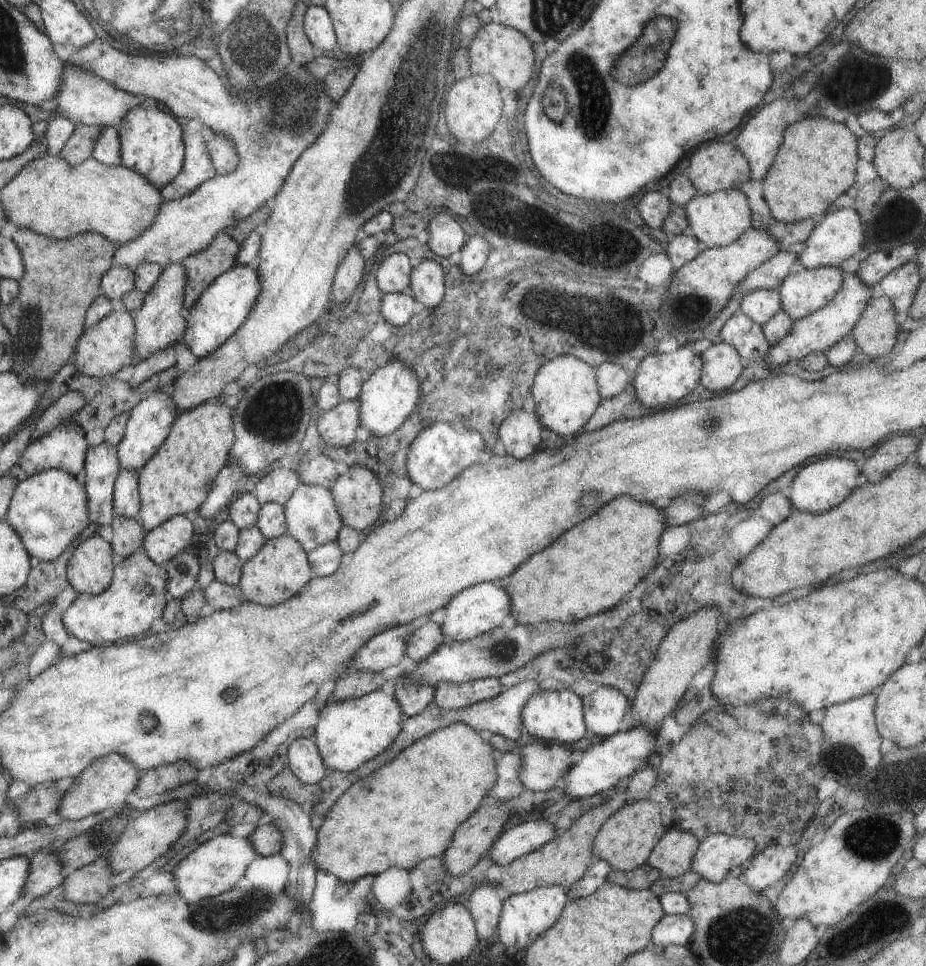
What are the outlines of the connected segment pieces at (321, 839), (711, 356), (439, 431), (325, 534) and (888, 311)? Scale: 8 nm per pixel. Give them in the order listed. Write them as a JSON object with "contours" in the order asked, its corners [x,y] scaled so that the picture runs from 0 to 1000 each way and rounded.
{"contours":[[[[491,747],[485,749],[461,762],[448,766],[448,768],[442,770],[440,774],[435,774],[429,783],[422,786],[422,789],[418,788],[418,791],[414,791],[411,795],[407,795],[405,799],[401,799],[398,803],[392,803],[388,805],[386,810],[382,810],[370,822],[364,826],[364,828],[357,833],[357,836],[350,842],[349,851],[347,855],[341,856],[341,871],[340,878],[336,882],[336,892],[340,894],[342,902],[347,901],[353,905],[357,905],[366,911],[366,914],[378,915],[390,907],[396,907],[396,905],[409,905],[418,899],[437,899],[442,901],[444,896],[448,896],[452,890],[457,888],[465,888],[475,886],[475,884],[483,878],[483,875],[487,872],[487,866],[491,857],[496,855],[513,837],[521,831],[521,828],[526,825],[526,820],[532,816],[535,812],[535,786],[539,783],[535,774],[528,770],[528,768],[522,768],[517,760],[513,756],[509,756],[506,752],[498,749],[498,747]]],[[[779,353],[757,364],[755,373],[757,381],[753,395],[770,407],[785,404],[805,380],[794,361]]],[[[470,436],[454,445],[440,464],[440,472],[437,472],[440,495],[452,508],[470,507],[483,501],[504,482],[515,480],[515,470],[519,466],[525,466],[519,449],[511,445],[498,445],[481,436]]],[[[323,500],[305,525],[308,553],[317,557],[330,572],[351,562],[360,561],[369,543],[357,509],[349,503]]],[[[949,306],[948,308],[940,307],[936,315],[932,317],[932,323],[921,335],[918,345],[921,354],[927,358],[927,362],[935,366],[940,372],[956,369],[967,356],[968,346],[972,341],[972,335],[967,331],[967,321],[960,313],[958,306]]]]}

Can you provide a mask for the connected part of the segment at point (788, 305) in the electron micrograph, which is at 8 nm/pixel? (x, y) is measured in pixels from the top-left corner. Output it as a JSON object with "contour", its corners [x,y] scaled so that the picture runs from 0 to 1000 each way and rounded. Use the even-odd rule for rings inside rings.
{"contour":[[[907,276],[869,277],[850,285],[839,298],[842,321],[856,332],[880,323],[906,300],[909,291]]]}

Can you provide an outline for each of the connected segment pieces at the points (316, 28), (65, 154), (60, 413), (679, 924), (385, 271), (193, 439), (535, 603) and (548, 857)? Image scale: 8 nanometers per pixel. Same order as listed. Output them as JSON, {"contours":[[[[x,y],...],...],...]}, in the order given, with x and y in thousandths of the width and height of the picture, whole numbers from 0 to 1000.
{"contours":[[[[332,6],[327,16],[327,33],[338,50],[353,54],[363,48],[363,39],[353,12],[348,6]]],[[[84,127],[62,161],[72,168],[75,172],[83,172],[93,164],[98,163],[100,149],[103,149],[109,133],[110,130]]],[[[70,406],[59,416],[44,427],[42,435],[38,435],[38,443],[33,447],[32,455],[49,451],[64,438],[75,434],[76,429],[83,427],[90,420],[90,410],[85,406]]],[[[717,946],[703,962],[703,977],[707,982],[739,979],[746,969],[748,960],[742,947]]],[[[424,262],[413,268],[405,283],[407,298],[413,303],[440,301],[443,280],[442,268],[435,262]]],[[[219,416],[192,428],[170,468],[149,487],[150,528],[146,538],[157,552],[187,534],[206,533],[217,524],[232,492],[247,476],[247,465],[253,452],[249,436],[247,422],[237,416]]],[[[738,511],[725,518],[712,532],[712,528],[690,522],[679,513],[666,513],[664,518],[651,522],[640,534],[625,540],[623,545],[608,551],[599,561],[595,561],[589,569],[571,576],[552,596],[548,596],[548,605],[543,607],[552,621],[551,636],[558,642],[558,646],[606,644],[606,646],[623,644],[635,638],[647,636],[651,631],[661,631],[665,625],[673,621],[673,617],[685,612],[691,600],[705,589],[712,589],[713,581],[710,573],[712,554],[718,546],[740,543],[752,536],[758,535],[755,528],[757,513],[755,511]]],[[[668,816],[662,824],[654,824],[647,834],[631,841],[614,857],[600,859],[597,870],[593,870],[586,876],[570,882],[568,885],[565,884],[560,888],[552,890],[545,896],[539,896],[539,911],[533,916],[539,917],[541,922],[549,927],[563,925],[581,917],[602,916],[613,920],[641,893],[643,889],[638,884],[640,867],[649,857],[649,853],[674,833],[673,818],[673,816]]]]}

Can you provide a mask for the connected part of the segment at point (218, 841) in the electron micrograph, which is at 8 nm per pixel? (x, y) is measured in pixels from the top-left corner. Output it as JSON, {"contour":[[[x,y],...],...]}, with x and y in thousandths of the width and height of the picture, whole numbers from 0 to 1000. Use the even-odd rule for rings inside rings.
{"contour":[[[247,863],[232,864],[207,882],[203,882],[202,886],[187,899],[185,907],[190,925],[193,925],[202,936],[234,928],[260,911],[260,907],[276,886],[278,882],[274,882],[268,869],[252,867]]]}

